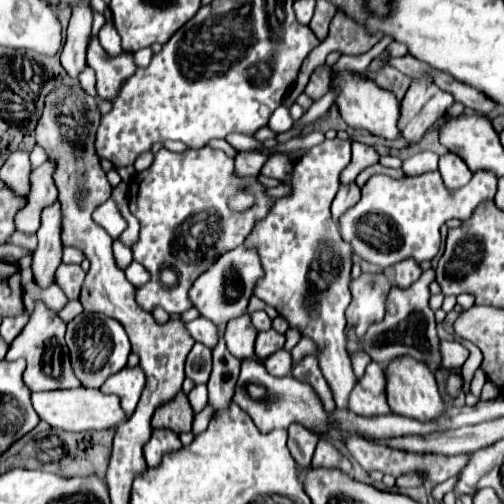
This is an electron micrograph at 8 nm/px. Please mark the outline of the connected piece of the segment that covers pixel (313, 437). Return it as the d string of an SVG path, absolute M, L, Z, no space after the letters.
M299 424L289 426L289 442L287 442L287 446L289 446L291 456L297 462L299 472L309 468L317 442L319 442L319 436L315 432L307 430L305 426L299 426Z

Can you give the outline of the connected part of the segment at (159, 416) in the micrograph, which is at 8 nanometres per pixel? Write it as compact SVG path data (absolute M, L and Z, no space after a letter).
M183 390L171 402L159 406L151 420L153 428L171 428L177 434L189 432L191 424L193 424L193 408Z

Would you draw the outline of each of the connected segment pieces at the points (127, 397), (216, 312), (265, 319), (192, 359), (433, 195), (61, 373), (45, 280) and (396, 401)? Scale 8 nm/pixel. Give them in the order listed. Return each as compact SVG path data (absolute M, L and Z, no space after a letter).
M137 366L137 368L123 368L121 372L117 372L111 378L107 378L107 382L101 386L101 392L119 396L123 412L129 418L137 408L137 402L139 402L143 386L145 386L145 374Z
M243 244L235 250L229 250L227 254L221 254L217 258L217 262L195 280L195 286L191 286L191 290L189 290L189 298L191 298L193 306L201 312L203 318L221 326L221 324L229 322L231 318L245 314L247 302L253 294L253 286L261 276L263 276L263 270L259 264L257 250L247 248Z
M251 312L249 314L251 316L251 322L253 322L253 326L261 332L261 330L269 330L271 328L271 318L265 314L265 312Z
M195 344L187 356L185 376L189 376L195 384L205 384L211 374L211 350L203 344Z
M483 170L475 172L471 182L457 190L455 196L449 196L439 172L427 172L415 178L405 176L399 180L389 176L371 176L361 188L361 200L343 214L339 222L341 236L353 246L355 254L381 268L389 268L405 258L413 258L417 262L431 260L439 252L439 228L451 218L471 218L481 202L495 198L495 192L497 176Z
M43 304L35 306L27 326L19 334L19 338L15 338L9 346L7 362L13 362L17 358L25 358L25 362L27 362L25 372L23 372L23 380L31 392L81 386L79 380L75 378L71 362L69 362L69 350L65 344L65 322L57 316L57 312L47 310Z
M59 200L53 202L51 206L45 206L41 212L41 226L37 230L39 246L33 252L33 274L35 282L41 288L47 288L51 284L51 278L61 264L61 252L63 252L63 242L61 242L61 206Z
M395 358L387 368L387 400L395 414L413 418L419 422L431 422L445 414L445 402L439 394L437 380L433 372L415 358Z

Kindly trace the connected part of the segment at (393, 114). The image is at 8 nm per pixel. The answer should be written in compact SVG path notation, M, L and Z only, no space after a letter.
M343 72L339 78L333 80L331 86L341 86L341 94L337 98L339 112L343 120L353 126L353 128L365 128L373 136L381 136L385 140L399 140L401 130L399 130L399 100L395 98L393 92L383 90L375 86L369 78L359 78L351 72Z

